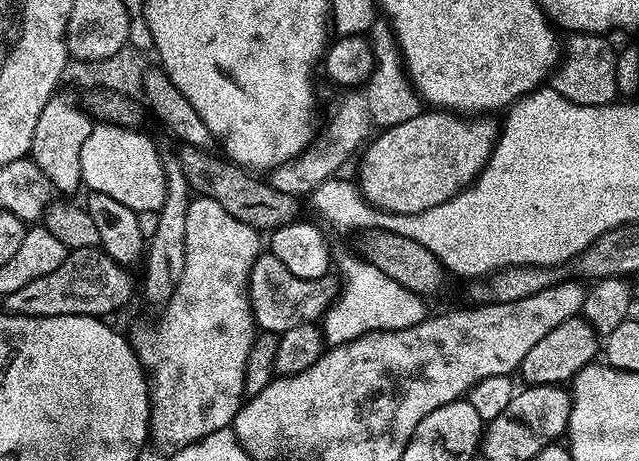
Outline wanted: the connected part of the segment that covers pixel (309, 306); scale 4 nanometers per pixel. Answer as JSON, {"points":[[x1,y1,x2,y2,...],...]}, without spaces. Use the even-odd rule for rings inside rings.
{"points":[[259,252,249,275,250,309,255,324,263,332,279,334,299,323,319,320,340,292,339,280,333,277,326,274,320,279,298,279,274,253]]}

